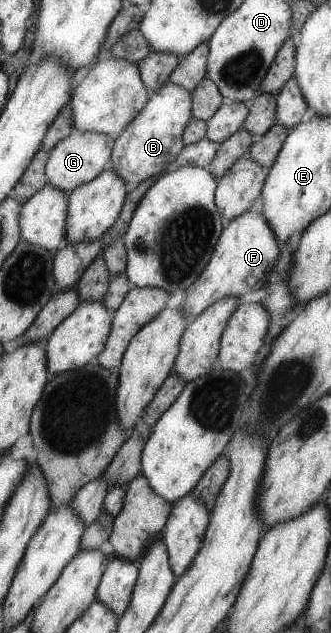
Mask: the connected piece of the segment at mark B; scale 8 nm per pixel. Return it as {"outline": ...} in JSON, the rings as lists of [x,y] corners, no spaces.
{"outline":[[[153,51],[138,64],[142,79],[152,93],[151,100],[122,135],[115,138],[112,161],[114,171],[127,183],[130,192],[150,178],[166,173],[166,167],[176,162],[186,147],[185,129],[194,118],[193,94],[170,81],[180,63],[181,58],[176,54]]]}

